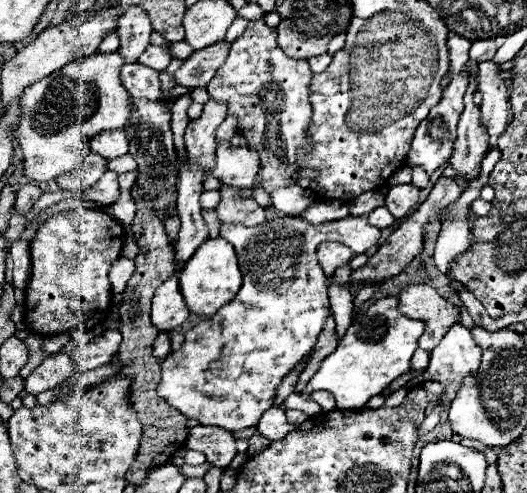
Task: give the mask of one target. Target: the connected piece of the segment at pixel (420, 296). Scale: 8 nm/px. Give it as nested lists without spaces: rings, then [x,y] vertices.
[[[411,285],[399,295],[399,311],[407,317],[425,321],[425,337],[419,339],[419,347],[433,351],[445,333],[459,323],[459,309],[445,301],[431,285]]]

